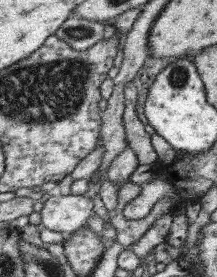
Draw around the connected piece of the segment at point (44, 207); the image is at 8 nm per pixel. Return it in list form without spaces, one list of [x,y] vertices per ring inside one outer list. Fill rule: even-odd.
[[[59,195],[46,196],[42,204],[38,207],[38,216],[41,217],[41,225],[51,231],[59,231],[59,233],[69,233],[70,235],[79,231],[87,223],[87,218],[95,209],[93,200],[88,196],[81,195]]]

